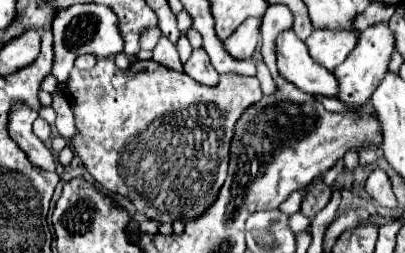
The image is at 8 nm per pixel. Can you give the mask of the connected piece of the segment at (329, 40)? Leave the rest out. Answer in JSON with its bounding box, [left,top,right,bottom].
[305,28,357,70]

